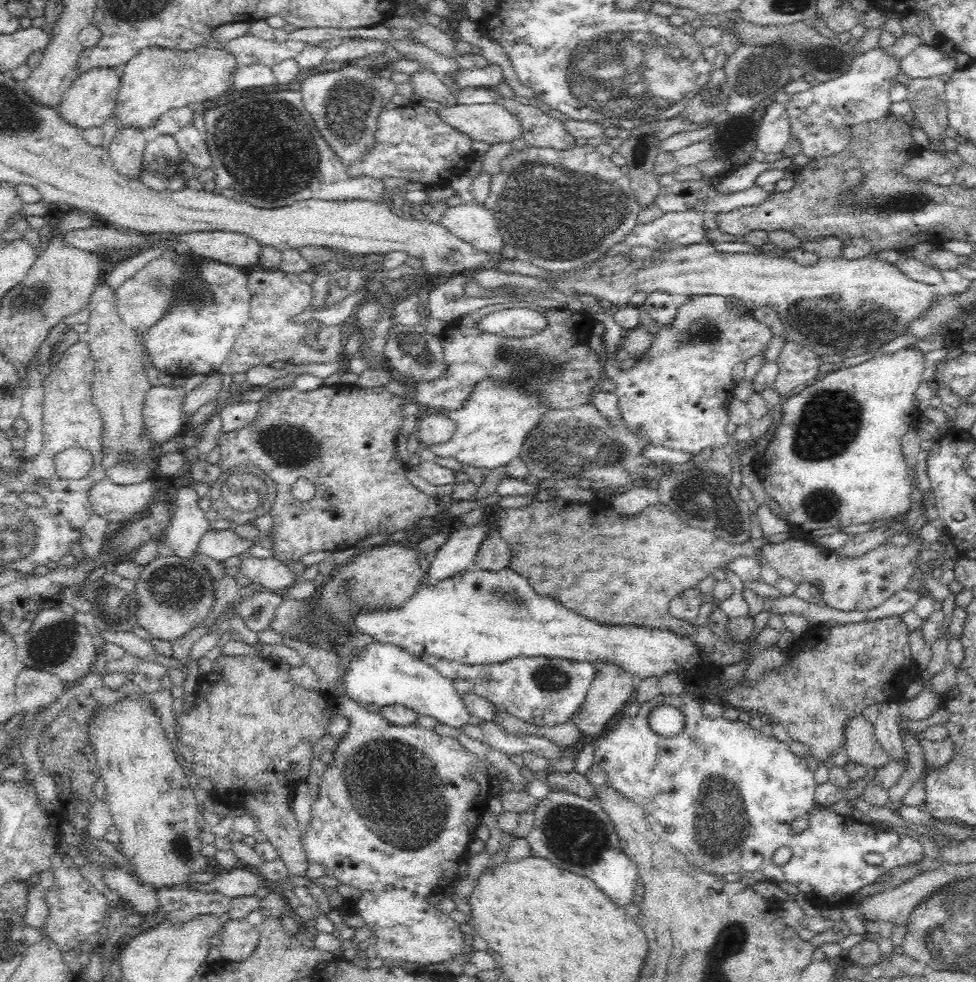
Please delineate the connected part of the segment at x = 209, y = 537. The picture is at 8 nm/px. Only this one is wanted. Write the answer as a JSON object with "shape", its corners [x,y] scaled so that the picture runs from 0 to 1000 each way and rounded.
{"shape":[[[239,538],[221,541],[213,539],[205,547],[202,562],[228,572],[237,566],[244,566],[254,561],[261,553],[262,551],[258,552],[245,547]]]}

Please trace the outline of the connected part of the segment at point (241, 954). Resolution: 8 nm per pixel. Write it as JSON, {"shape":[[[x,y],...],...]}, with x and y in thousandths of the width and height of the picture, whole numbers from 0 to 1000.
{"shape":[[[235,936],[226,947],[225,961],[221,966],[225,973],[224,980],[246,981],[258,971],[265,959],[262,944],[252,936]]]}

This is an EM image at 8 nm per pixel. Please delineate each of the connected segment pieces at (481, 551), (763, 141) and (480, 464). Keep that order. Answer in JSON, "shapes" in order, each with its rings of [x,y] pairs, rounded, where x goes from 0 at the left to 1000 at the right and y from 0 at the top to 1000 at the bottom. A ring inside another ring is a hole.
{"shapes":[[[[504,543],[492,553],[485,576],[500,581],[514,580],[524,571],[523,555],[510,544]]],[[[791,101],[785,105],[775,143],[776,153],[785,158],[800,156],[810,141],[809,121],[804,112],[802,106]]],[[[496,386],[488,390],[471,415],[464,420],[439,419],[460,424],[468,435],[459,450],[443,453],[440,457],[447,463],[461,464],[473,473],[494,479],[515,477],[519,470],[531,465],[541,441],[552,434],[563,416],[557,406],[529,390],[510,390],[506,386]]]]}

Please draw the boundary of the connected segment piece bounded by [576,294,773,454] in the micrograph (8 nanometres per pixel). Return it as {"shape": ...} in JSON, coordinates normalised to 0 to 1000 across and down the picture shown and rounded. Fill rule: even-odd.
{"shape":[[[590,299],[590,301],[601,312],[600,316],[607,320],[609,326],[616,327],[620,331],[617,341],[619,360],[621,360],[618,379],[630,389],[629,399],[633,405],[635,422],[643,437],[657,438],[667,452],[706,462],[715,462],[721,456],[730,458],[740,456],[748,448],[749,444],[744,441],[747,424],[743,416],[747,410],[746,404],[753,395],[750,375],[756,369],[763,369],[784,355],[792,341],[786,331],[777,327],[768,317],[760,321],[754,317],[754,313],[746,313],[744,307],[746,302],[736,299],[712,299],[694,314],[693,322],[683,333],[677,332],[672,335],[673,340],[669,342],[665,355],[651,367],[649,374],[637,377],[631,370],[631,354],[637,344],[635,338],[638,334],[631,329],[627,318],[617,314],[613,303],[605,299]]]}

